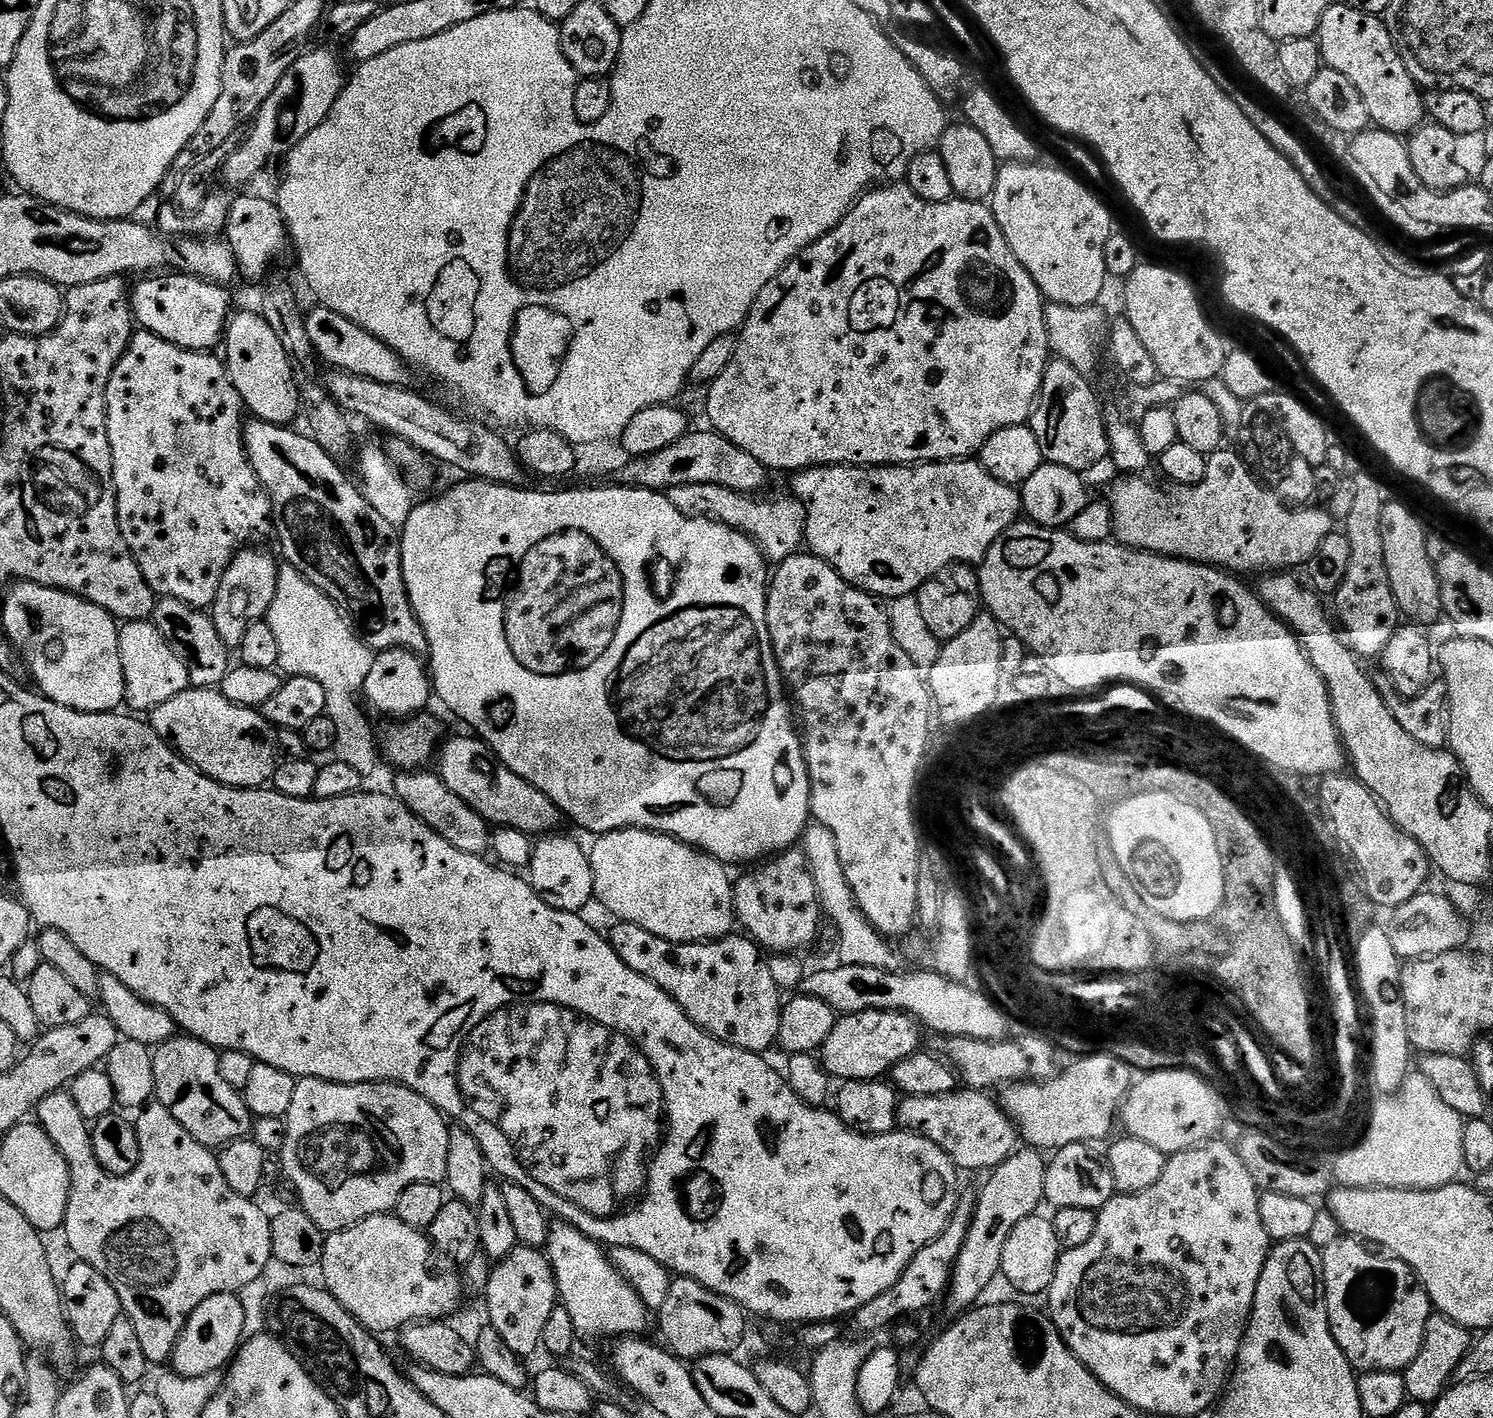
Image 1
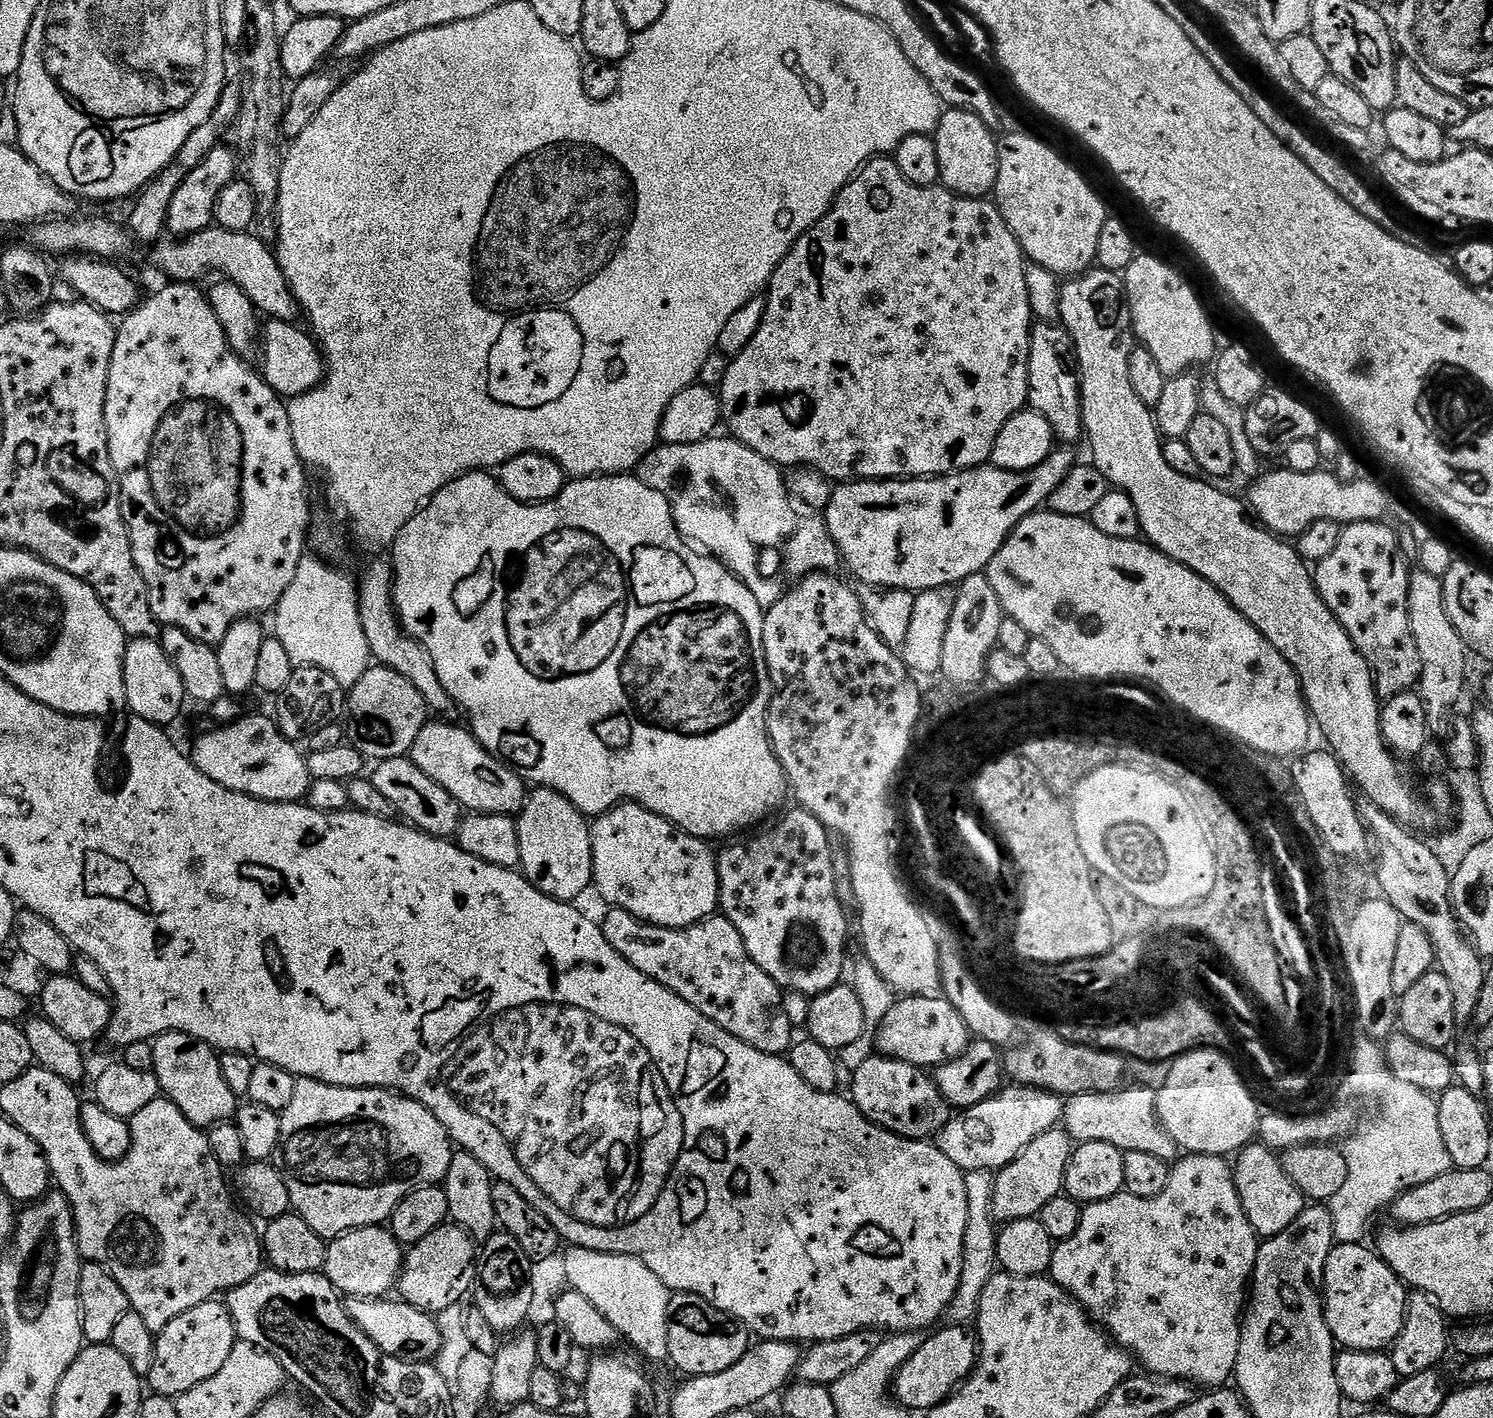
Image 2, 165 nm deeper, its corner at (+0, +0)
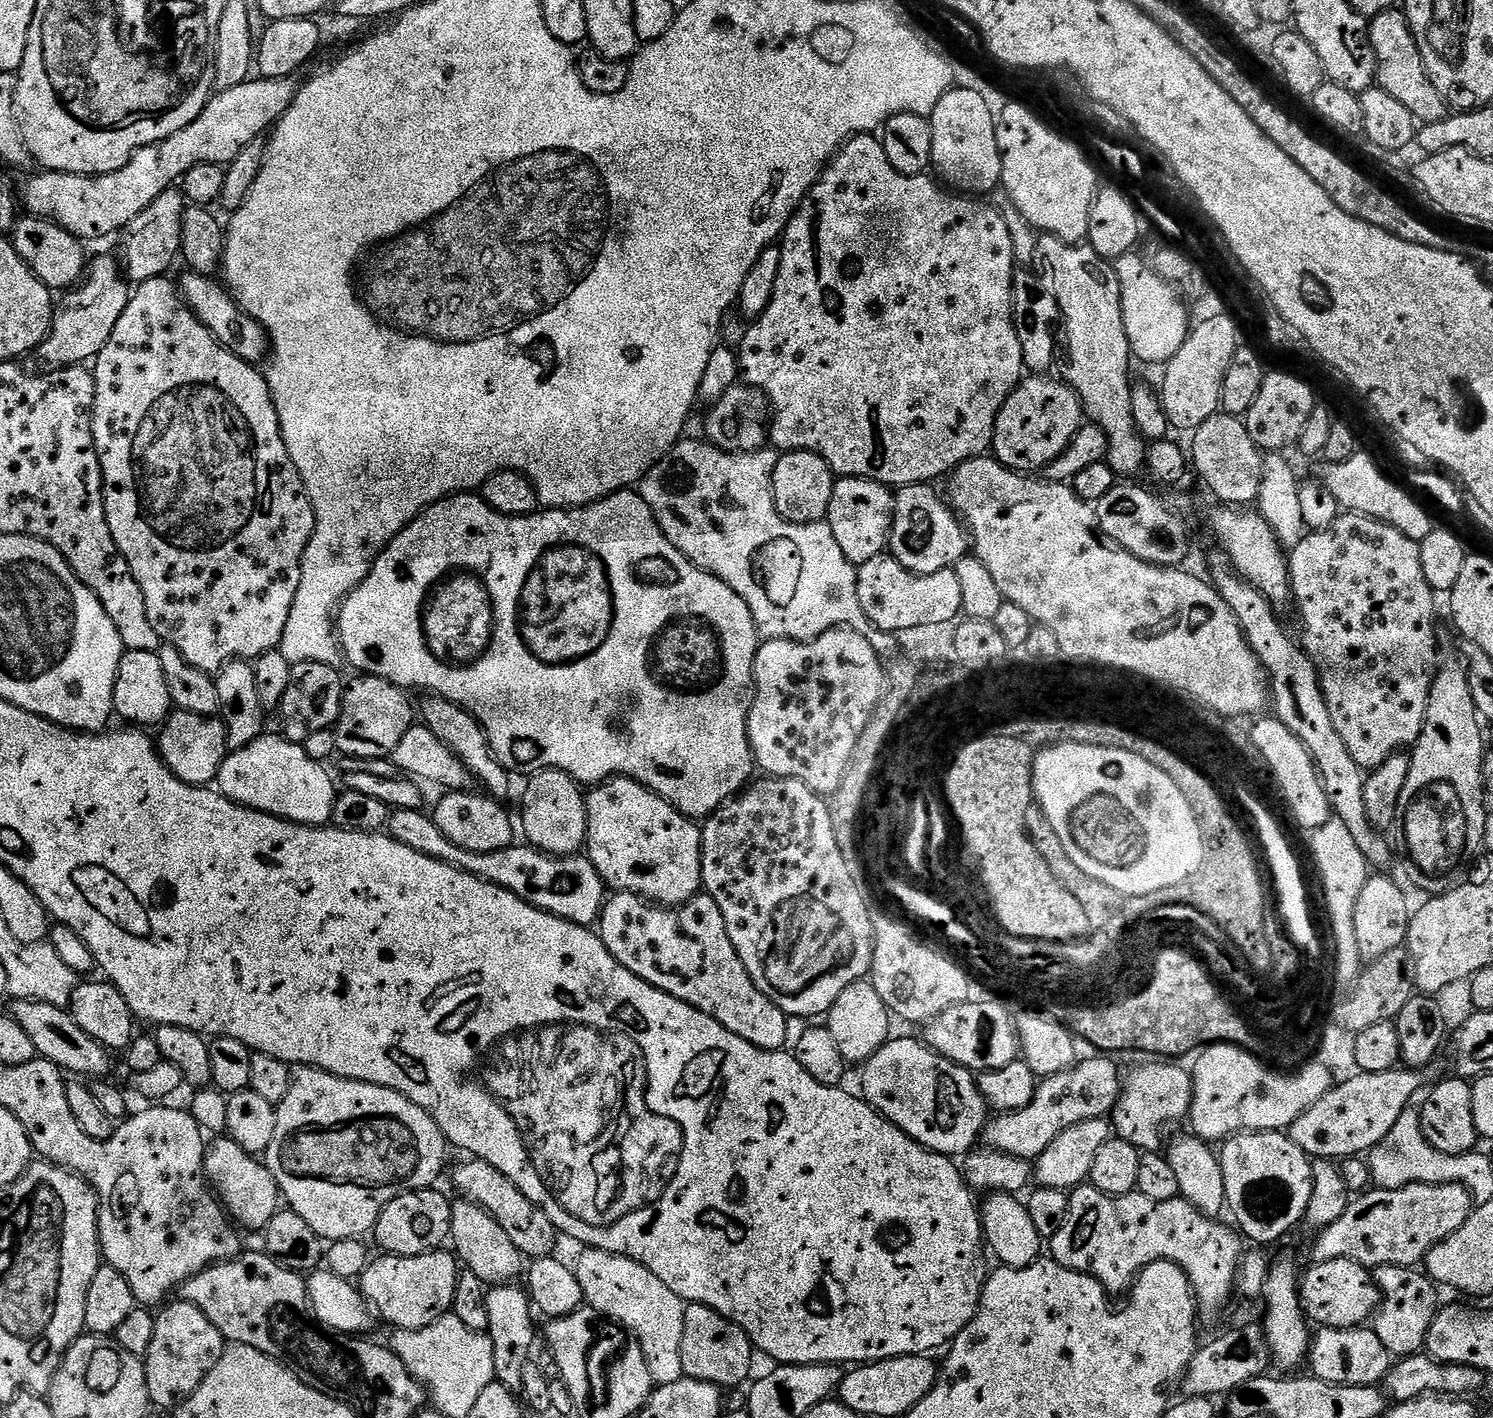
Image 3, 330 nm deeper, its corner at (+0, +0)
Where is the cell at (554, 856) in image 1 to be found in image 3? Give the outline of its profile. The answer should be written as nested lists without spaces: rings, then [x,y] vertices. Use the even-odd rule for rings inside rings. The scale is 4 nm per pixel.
[[[556,768],[537,771],[533,776],[536,777],[524,792],[524,809],[520,812],[520,820],[524,823],[523,839],[548,856],[577,855],[588,839],[588,811],[581,785],[573,776]]]

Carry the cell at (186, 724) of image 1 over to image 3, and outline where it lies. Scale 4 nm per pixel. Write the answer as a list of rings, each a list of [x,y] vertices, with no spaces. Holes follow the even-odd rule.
[[[265,734],[250,742],[250,746],[229,751],[228,757],[222,762],[215,783],[218,785],[218,791],[227,800],[232,800],[243,808],[253,808],[295,824],[324,826],[331,821],[334,802],[338,795],[338,788],[332,785],[331,774],[324,768],[327,767],[321,761],[310,758],[310,754],[306,754],[303,744],[294,744],[282,734],[276,736]]]

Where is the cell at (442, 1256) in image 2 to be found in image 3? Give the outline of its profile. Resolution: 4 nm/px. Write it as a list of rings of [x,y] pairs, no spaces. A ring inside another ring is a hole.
[[[437,1250],[417,1256],[377,1255],[358,1277],[358,1287],[365,1300],[396,1330],[418,1330],[449,1315],[454,1302],[454,1290],[462,1271],[451,1251]]]

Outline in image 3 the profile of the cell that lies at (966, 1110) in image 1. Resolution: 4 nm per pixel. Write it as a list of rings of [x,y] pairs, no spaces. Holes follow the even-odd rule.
[[[1104,1054],[1095,1058],[1097,1060],[1081,1059],[1065,1072],[1043,1077],[1037,1083],[1034,1098],[1022,1106],[1022,1110],[993,1115],[984,1125],[983,1147],[1035,1162],[1062,1130],[1070,1130],[1070,1126],[1078,1126],[1078,1122],[1105,1119],[1120,1097],[1122,1072],[1120,1076],[1119,1066],[1112,1061],[1115,1059]]]

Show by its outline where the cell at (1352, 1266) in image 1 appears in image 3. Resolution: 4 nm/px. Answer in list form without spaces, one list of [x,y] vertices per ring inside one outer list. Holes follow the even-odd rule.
[[[1346,1258],[1322,1260],[1311,1266],[1313,1268],[1308,1273],[1303,1273],[1300,1282],[1300,1304],[1304,1307],[1305,1316],[1313,1325],[1320,1328],[1359,1328],[1375,1317],[1376,1309],[1380,1307],[1380,1292],[1372,1281],[1372,1272],[1369,1269]]]

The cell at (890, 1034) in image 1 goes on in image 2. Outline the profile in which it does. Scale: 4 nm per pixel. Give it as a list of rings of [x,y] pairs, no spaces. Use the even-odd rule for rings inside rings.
[[[936,994],[897,999],[890,1014],[882,1018],[880,1027],[874,1032],[874,1048],[879,1055],[910,1062],[925,1070],[935,1069],[958,1058],[966,1051],[969,1043],[970,1033],[961,1014],[947,998]]]

